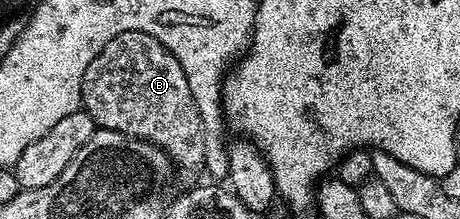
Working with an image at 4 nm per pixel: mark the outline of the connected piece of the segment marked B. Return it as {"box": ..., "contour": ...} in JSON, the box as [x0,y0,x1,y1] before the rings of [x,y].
{"box":[82,31,205,176],"contour":[[[122,31],[108,40],[106,46],[87,64],[82,76],[83,111],[90,114],[97,127],[126,134],[135,140],[158,145],[176,163],[177,171],[190,176],[204,169],[205,147],[202,141],[201,115],[194,103],[190,84],[178,60],[153,35],[145,31]]]}

